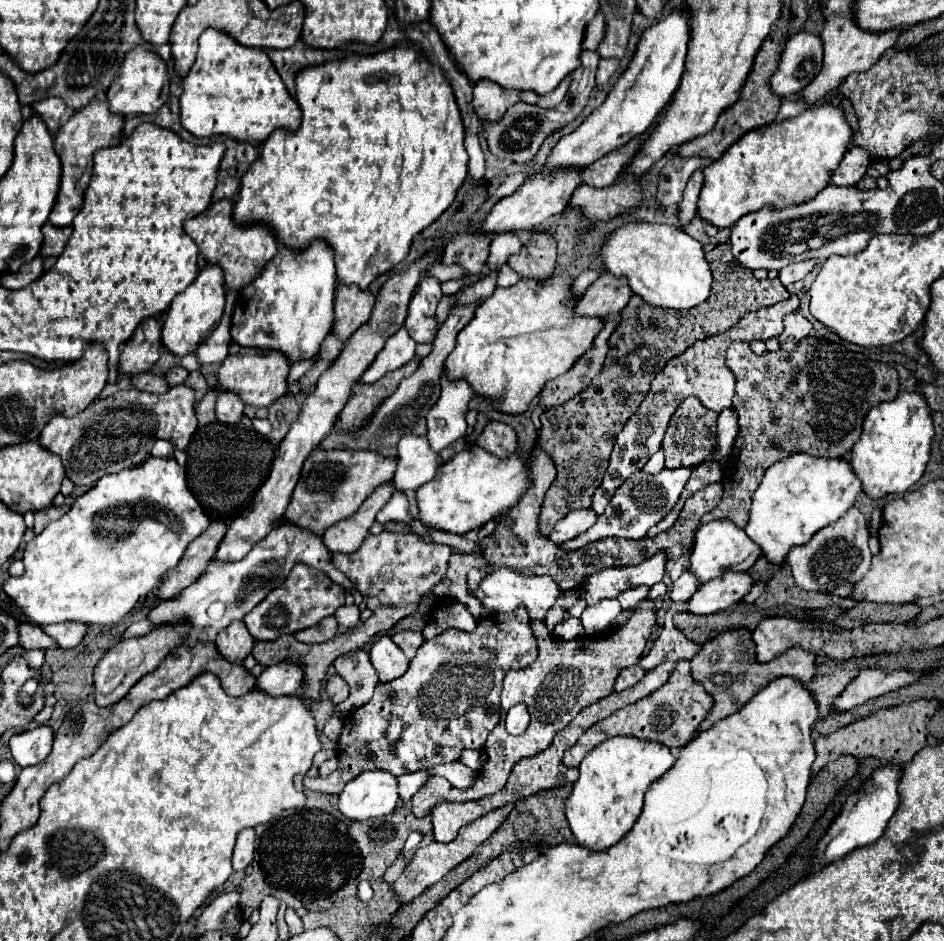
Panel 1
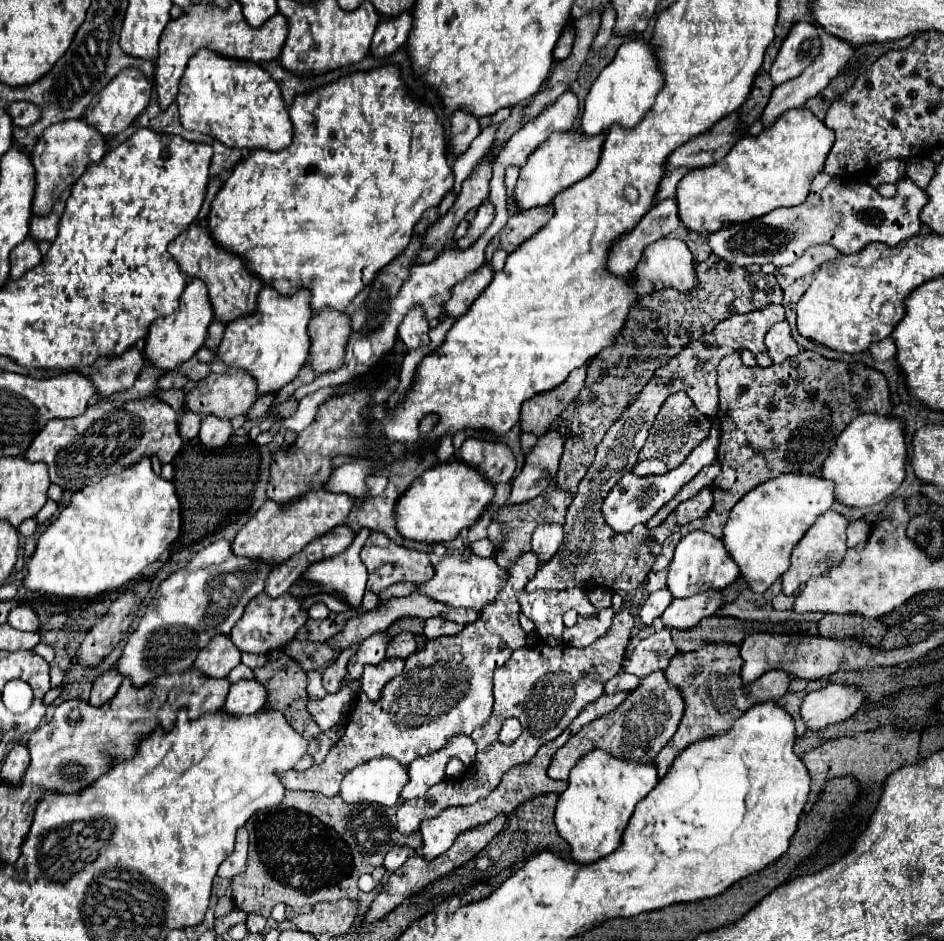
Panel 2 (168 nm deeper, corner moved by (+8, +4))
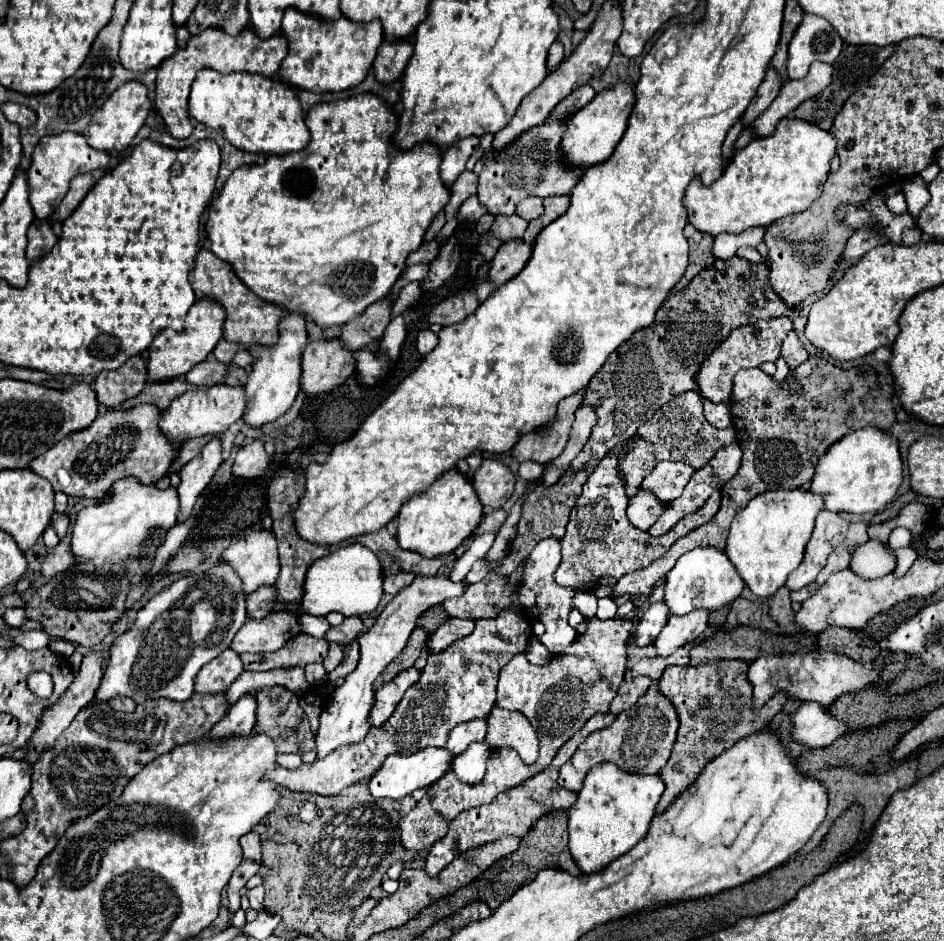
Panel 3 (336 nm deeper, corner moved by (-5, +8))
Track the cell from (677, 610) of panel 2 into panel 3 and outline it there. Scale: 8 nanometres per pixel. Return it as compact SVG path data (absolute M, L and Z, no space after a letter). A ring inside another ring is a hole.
M705 608L693 610L685 616L677 616L677 614L669 616L665 628L661 630L661 634L655 640L657 654L669 656L675 652L675 648L695 642L699 638L699 634L707 628L707 620L709 620L709 610L705 610Z

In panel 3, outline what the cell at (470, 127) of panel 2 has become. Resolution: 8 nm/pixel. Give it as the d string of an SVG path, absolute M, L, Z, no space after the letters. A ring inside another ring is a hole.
M467 136L461 138L459 142L451 144L447 152L443 152L443 162L441 162L441 180L445 180L447 186L451 186L457 176L465 170L467 160L479 150L479 136Z

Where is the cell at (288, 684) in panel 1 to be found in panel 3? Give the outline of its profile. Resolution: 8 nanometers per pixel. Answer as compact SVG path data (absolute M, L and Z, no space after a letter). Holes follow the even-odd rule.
M243 694L223 716L219 724L213 726L209 738L225 738L225 736L247 736L253 732L257 724L257 698L253 694Z

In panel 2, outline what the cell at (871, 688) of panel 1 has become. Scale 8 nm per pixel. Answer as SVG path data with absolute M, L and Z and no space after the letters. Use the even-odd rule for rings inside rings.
M826 684L822 690L808 692L800 706L800 716L808 730L818 732L830 724L850 718L864 702L864 694L854 686Z

